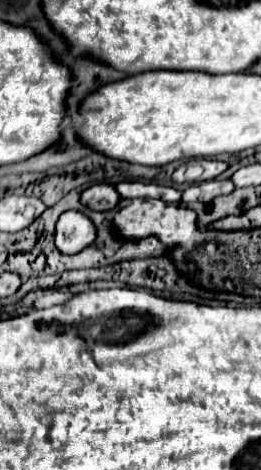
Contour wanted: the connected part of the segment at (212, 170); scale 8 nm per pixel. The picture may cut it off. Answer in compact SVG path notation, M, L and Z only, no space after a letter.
M199 159L197 161L201 167L203 167L203 175L201 175L201 181L209 181L209 179L215 179L217 175L221 175L229 165L223 163L223 161L215 161L215 159Z

